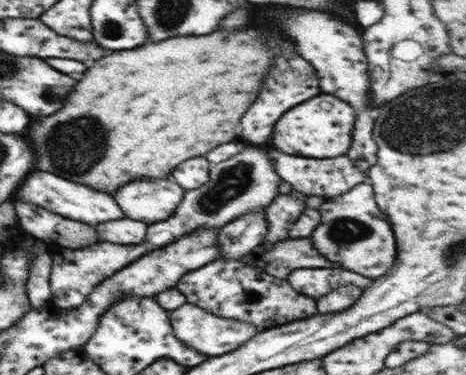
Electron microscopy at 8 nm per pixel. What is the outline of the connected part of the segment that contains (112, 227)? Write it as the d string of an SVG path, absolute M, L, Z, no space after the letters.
M118 219L118 221L106 221L102 225L96 225L98 239L110 241L118 245L134 245L142 243L146 237L146 223L132 221L132 219Z

